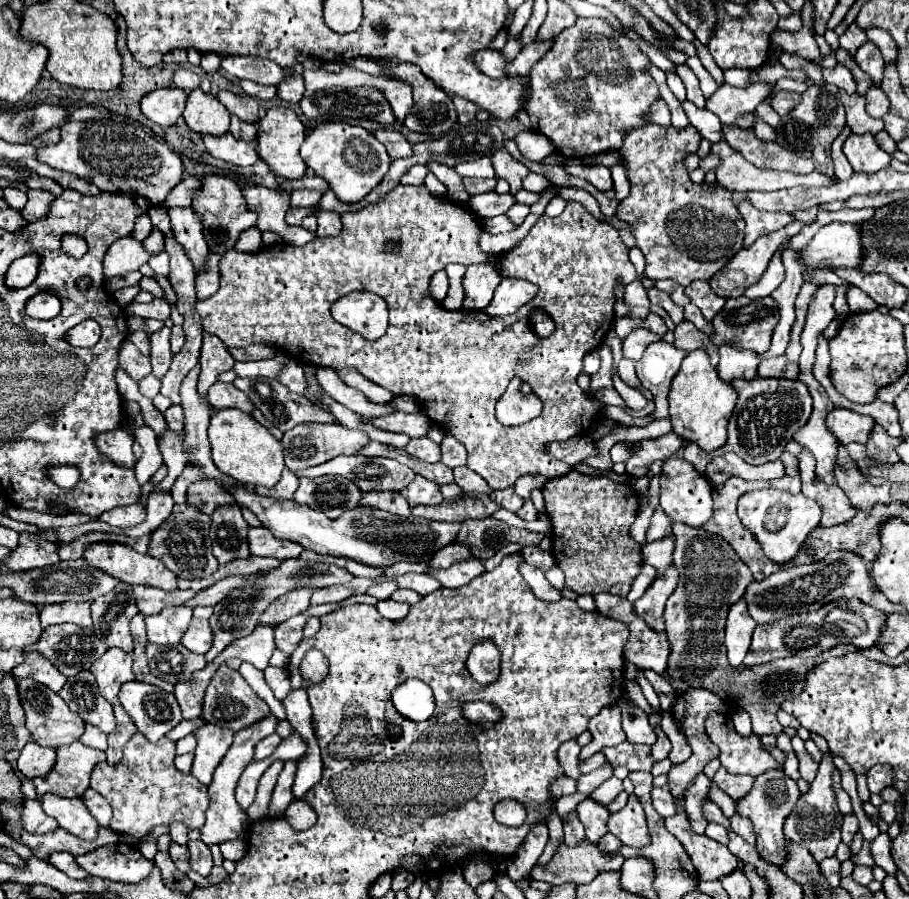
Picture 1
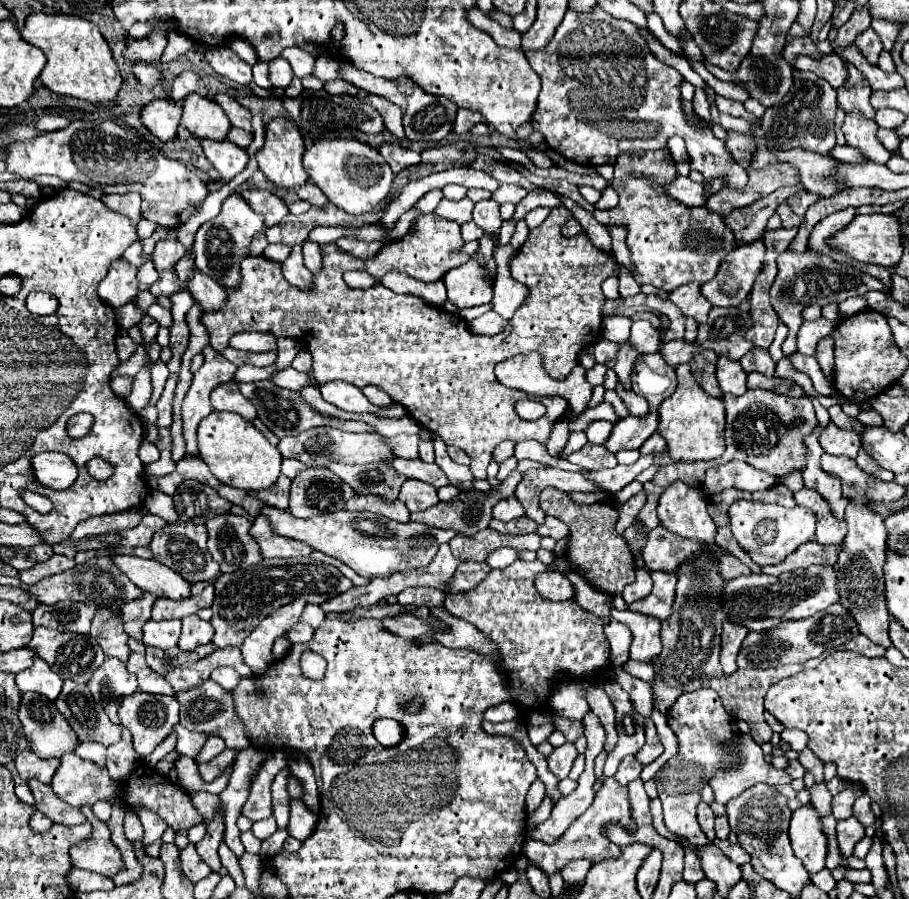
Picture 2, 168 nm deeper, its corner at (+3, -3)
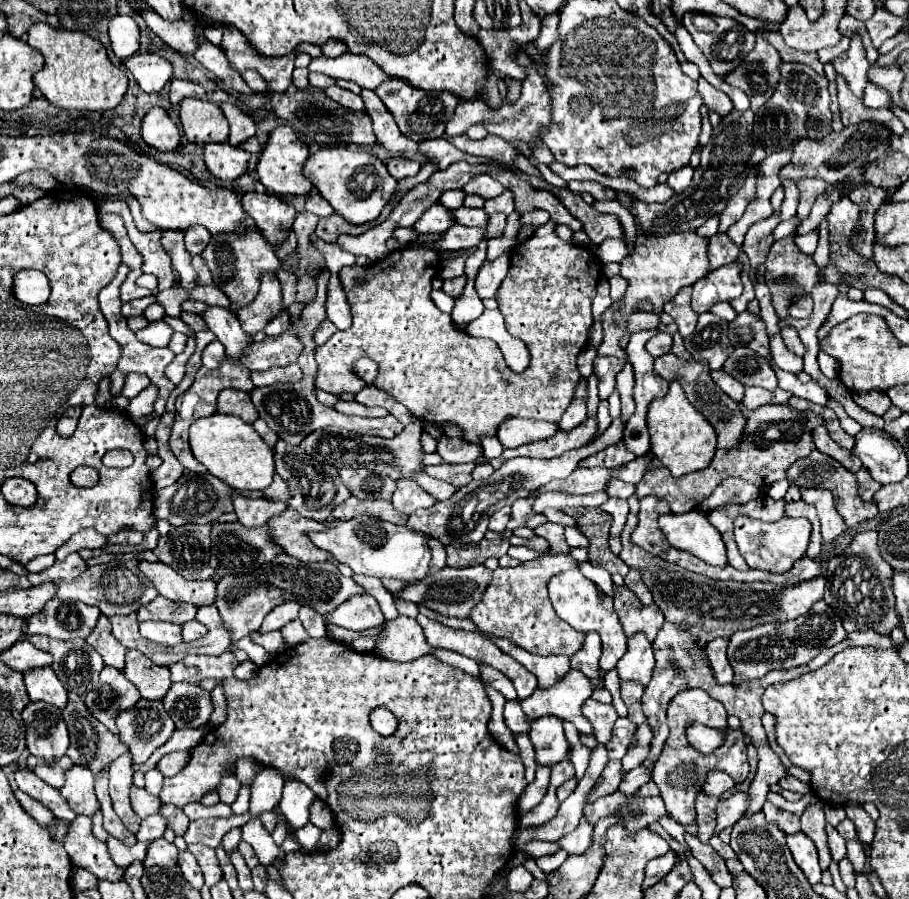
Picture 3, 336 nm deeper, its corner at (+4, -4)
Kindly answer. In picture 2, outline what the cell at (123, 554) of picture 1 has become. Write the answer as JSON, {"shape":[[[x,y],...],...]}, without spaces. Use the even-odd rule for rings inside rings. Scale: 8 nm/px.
{"shape":[[[111,555],[111,561],[141,591],[169,599],[189,597],[189,583],[169,567],[157,563],[155,559],[139,559],[133,555]]]}

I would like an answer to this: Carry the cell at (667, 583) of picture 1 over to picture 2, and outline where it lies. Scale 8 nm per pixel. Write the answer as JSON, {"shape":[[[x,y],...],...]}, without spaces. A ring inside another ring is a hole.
{"shape":[[[613,607],[611,615],[627,625],[633,633],[633,643],[631,643],[631,659],[635,661],[651,661],[661,653],[661,639],[659,639],[659,629],[661,621],[655,617],[645,617],[643,613],[633,613],[633,611],[619,611]]]}

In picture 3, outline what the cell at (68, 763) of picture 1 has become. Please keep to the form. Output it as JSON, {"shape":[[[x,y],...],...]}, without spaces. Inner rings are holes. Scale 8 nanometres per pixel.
{"shape":[[[72,766],[68,770],[66,784],[62,786],[60,794],[68,800],[76,814],[94,816],[94,812],[100,808],[100,802],[94,794],[94,776],[86,766]]]}

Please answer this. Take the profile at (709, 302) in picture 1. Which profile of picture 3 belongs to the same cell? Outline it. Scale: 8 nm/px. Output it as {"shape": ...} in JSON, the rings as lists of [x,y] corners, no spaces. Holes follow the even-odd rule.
{"shape":[[[686,286],[684,290],[680,290],[680,294],[676,294],[676,298],[672,298],[672,302],[664,306],[664,312],[670,314],[678,324],[678,332],[682,338],[692,334],[698,322],[698,314],[694,314],[690,308],[690,294],[692,294],[692,286]]]}

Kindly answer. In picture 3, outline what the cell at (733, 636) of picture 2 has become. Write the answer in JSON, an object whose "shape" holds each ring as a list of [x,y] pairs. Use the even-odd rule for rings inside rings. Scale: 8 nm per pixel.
{"shape":[[[716,638],[712,640],[706,648],[704,648],[704,656],[708,660],[708,666],[712,668],[714,672],[714,678],[720,682],[720,684],[730,684],[732,678],[734,678],[734,672],[732,672],[732,666],[726,658],[726,646],[728,646],[728,640],[724,638]]]}

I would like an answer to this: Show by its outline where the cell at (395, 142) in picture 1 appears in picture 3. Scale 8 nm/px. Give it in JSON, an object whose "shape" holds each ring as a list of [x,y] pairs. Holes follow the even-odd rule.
{"shape":[[[390,158],[386,166],[396,180],[402,180],[406,176],[416,176],[420,170],[420,164],[416,160],[406,160],[406,158]]]}

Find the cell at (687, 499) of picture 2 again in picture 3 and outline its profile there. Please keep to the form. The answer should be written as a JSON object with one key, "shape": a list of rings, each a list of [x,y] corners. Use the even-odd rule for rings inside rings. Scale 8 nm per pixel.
{"shape":[[[668,514],[660,516],[658,524],[674,548],[684,550],[688,554],[696,554],[696,558],[710,566],[724,568],[728,564],[720,532],[708,522],[706,514]]]}

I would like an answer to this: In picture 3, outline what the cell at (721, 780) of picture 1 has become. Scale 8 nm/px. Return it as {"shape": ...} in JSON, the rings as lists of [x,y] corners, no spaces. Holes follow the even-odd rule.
{"shape":[[[736,792],[727,800],[720,800],[718,808],[716,808],[716,814],[718,814],[716,834],[720,834],[728,826],[734,826],[742,818],[742,814],[747,807],[748,793],[746,792]]]}

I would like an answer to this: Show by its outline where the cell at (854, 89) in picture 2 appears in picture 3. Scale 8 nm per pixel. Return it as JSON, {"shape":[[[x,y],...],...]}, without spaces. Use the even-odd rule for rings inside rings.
{"shape":[[[852,34],[850,38],[850,48],[840,54],[832,64],[838,74],[842,74],[850,86],[850,90],[862,98],[864,96],[864,86],[868,82],[868,60],[866,60],[866,50],[862,44],[860,34]]]}

